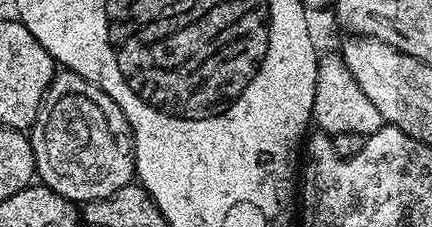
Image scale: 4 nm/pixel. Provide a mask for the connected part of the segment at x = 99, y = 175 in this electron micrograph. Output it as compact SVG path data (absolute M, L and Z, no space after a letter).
M60 70L48 85L35 124L29 129L29 138L35 154L38 182L61 193L61 197L70 199L76 205L109 197L109 193L117 193L117 189L136 178L135 134L131 131L125 113L121 113L113 97L109 97L97 85L85 81L72 71Z

